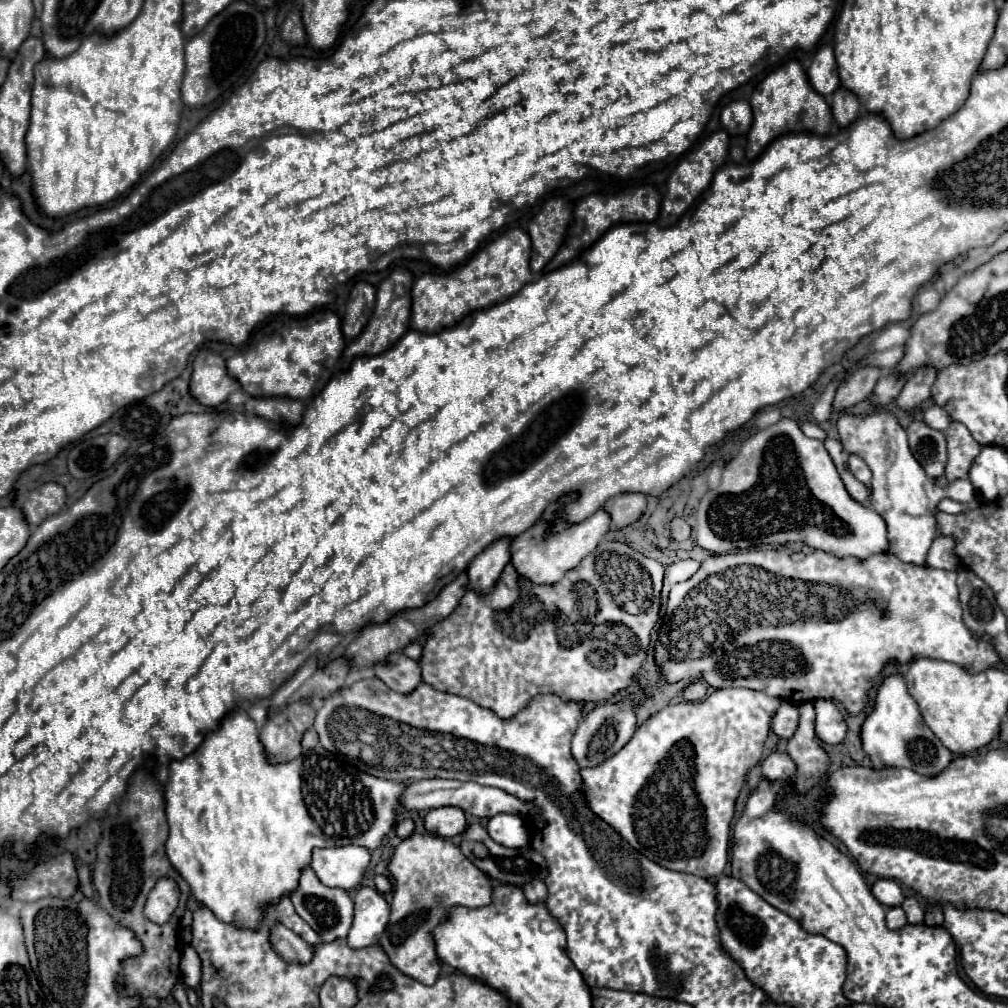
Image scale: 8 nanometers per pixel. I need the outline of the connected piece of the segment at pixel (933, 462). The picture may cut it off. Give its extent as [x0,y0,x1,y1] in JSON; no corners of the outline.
[907,421,947,479]

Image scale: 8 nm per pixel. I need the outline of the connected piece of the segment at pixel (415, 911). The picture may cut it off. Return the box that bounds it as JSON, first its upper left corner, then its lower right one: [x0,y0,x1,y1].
[379,833,493,985]

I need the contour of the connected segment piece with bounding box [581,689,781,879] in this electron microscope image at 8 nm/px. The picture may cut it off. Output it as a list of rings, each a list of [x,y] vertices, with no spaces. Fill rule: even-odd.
[[[717,689],[703,701],[663,707],[635,731],[619,753],[597,767],[581,769],[585,805],[635,851],[661,867],[705,879],[721,875],[729,857],[729,827],[735,815],[735,801],[747,773],[761,761],[771,717],[779,703],[781,699],[753,689]]]

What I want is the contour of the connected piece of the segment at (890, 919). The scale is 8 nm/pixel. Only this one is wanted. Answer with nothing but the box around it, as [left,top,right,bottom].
[885,907,907,929]

